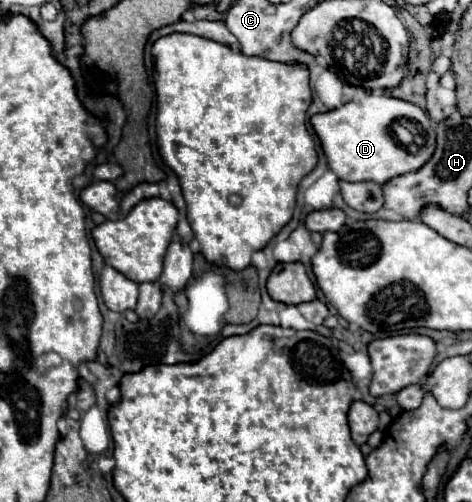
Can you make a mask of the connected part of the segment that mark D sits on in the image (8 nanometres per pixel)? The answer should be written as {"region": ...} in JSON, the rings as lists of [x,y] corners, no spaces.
{"region":[[[373,93],[367,95],[361,103],[345,103],[339,109],[313,115],[311,125],[321,141],[329,169],[341,181],[373,181],[385,185],[393,177],[419,171],[431,159],[435,149],[435,133],[431,129],[427,129],[429,137],[417,153],[409,153],[407,149],[403,149],[389,131],[391,123],[399,117],[417,119],[421,125],[431,125],[429,115],[421,107],[395,97]]]}

